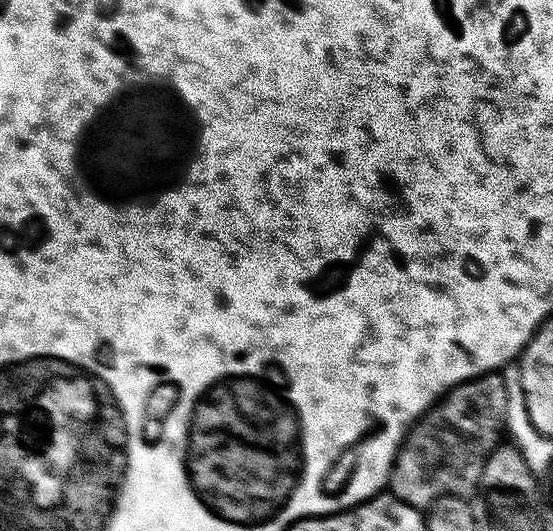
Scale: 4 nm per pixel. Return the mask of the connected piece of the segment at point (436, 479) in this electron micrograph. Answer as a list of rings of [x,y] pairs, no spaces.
[[[501,374],[475,375],[473,379],[451,387],[411,426],[404,442],[394,457],[394,466],[388,480],[389,490],[408,505],[419,509],[433,507],[437,499],[470,497],[479,490],[486,458],[499,446],[498,434],[503,434],[505,419],[505,383]]]

